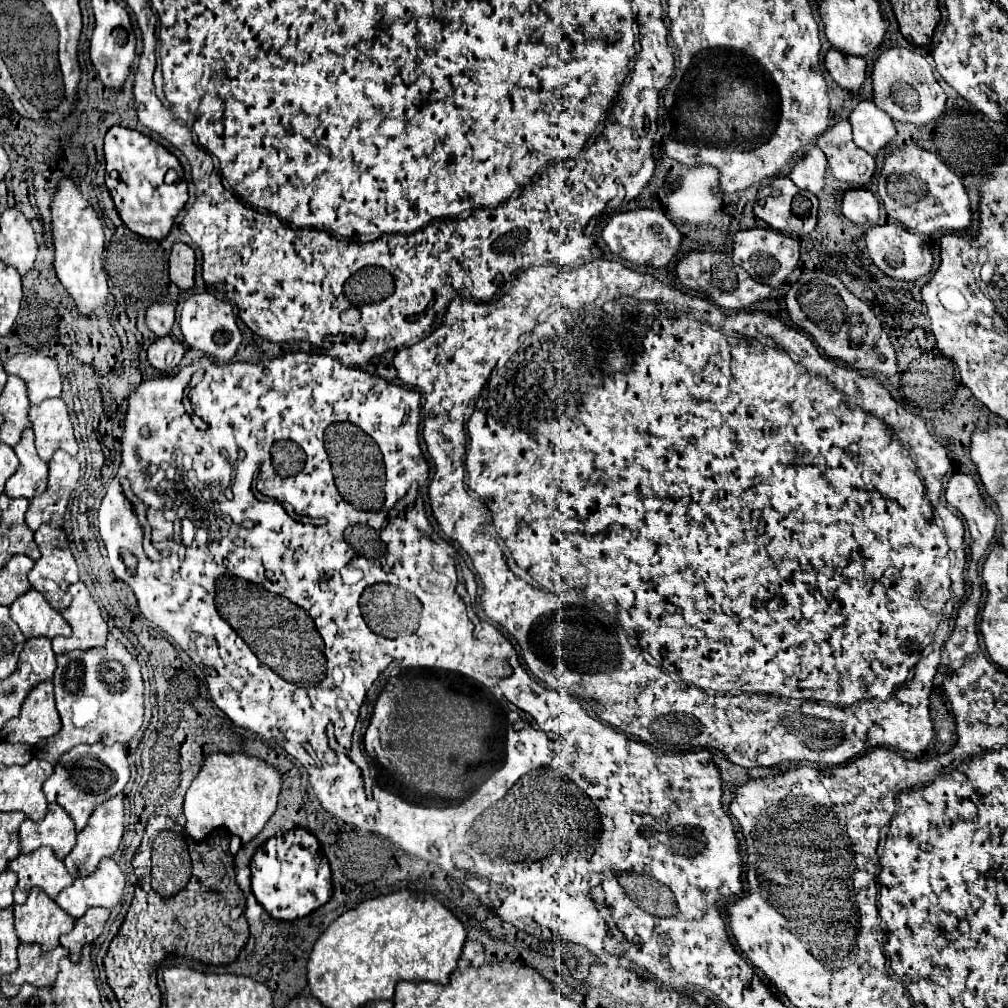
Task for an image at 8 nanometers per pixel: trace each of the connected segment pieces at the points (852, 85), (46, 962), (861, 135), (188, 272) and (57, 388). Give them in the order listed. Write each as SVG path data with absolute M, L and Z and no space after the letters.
M829 48L829 52L825 54L825 68L841 88L857 92L865 80L867 62L861 56L843 54L841 50Z
M21 944L17 950L19 968L5 976L1 982L1 990L5 998L13 998L23 984L33 984L37 988L53 986L57 978L57 964L61 958L67 956L63 946L43 952L37 944Z
M863 100L851 110L849 122L853 126L853 142L871 156L887 148L897 134L893 120L871 100Z
M175 242L171 248L169 276L181 290L189 290L195 284L195 252L183 242Z
M17 354L5 360L5 372L23 378L31 404L39 404L45 398L61 396L61 376L57 362L43 354Z

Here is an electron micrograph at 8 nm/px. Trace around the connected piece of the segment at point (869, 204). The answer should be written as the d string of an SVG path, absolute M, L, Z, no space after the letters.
M851 188L843 194L841 212L851 222L871 226L879 222L879 202L867 188Z

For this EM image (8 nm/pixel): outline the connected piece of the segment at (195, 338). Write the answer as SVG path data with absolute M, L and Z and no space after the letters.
M193 294L191 298L187 298L181 310L179 326L189 346L209 354L215 362L221 362L221 364L231 362L241 344L241 332L235 324L233 306L225 300L215 298L213 294Z

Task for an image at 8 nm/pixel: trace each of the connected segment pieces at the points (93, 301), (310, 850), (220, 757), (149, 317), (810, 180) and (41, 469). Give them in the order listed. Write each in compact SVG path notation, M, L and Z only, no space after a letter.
M59 180L57 190L51 202L51 226L55 238L55 270L57 278L65 286L65 290L73 296L75 304L79 306L81 314L95 314L105 308L109 288L107 288L107 274L103 270L103 226L97 218L95 210L91 208L89 200L81 194L73 180Z
M295 828L295 830L287 830L287 834L283 834L281 838L271 838L263 842L263 846L259 846L259 850L253 854L251 860L251 890L255 898L263 904L263 908L273 918L279 920L295 920L323 906L331 898L333 886L331 886L331 868L327 856L321 850L319 840L309 830Z
M211 754L203 760L197 778L191 782L183 812L187 816L185 832L193 840L203 840L213 828L227 826L231 834L237 834L243 844L255 838L265 822L277 808L277 796L281 792L279 772L261 758L247 754Z
M155 302L145 312L145 322L155 336L167 336L175 322L175 308L167 302Z
M811 148L803 160L799 160L789 178L799 186L801 190L809 190L813 194L823 192L825 188L825 170L827 170L827 158L819 148Z
M23 430L21 442L15 446L15 454L19 458L17 472L7 480L5 494L9 498L35 498L47 488L47 462L37 456L33 444L33 430Z

